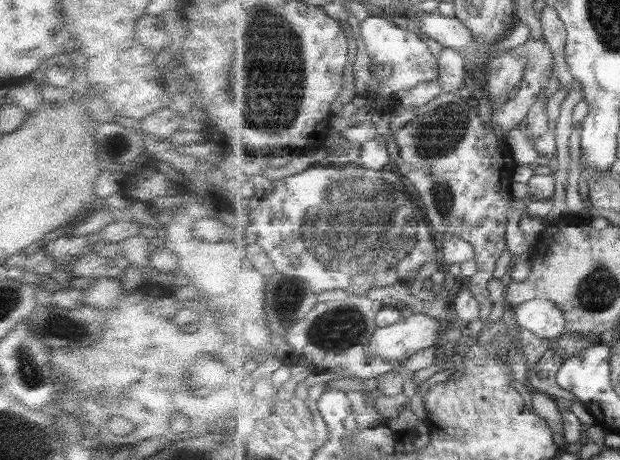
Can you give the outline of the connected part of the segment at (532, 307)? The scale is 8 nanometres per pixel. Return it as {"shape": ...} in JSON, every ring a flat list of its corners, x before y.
{"shape":[[533,299,515,308,515,321,521,333,533,333,544,340,566,334,565,312,554,302]]}

